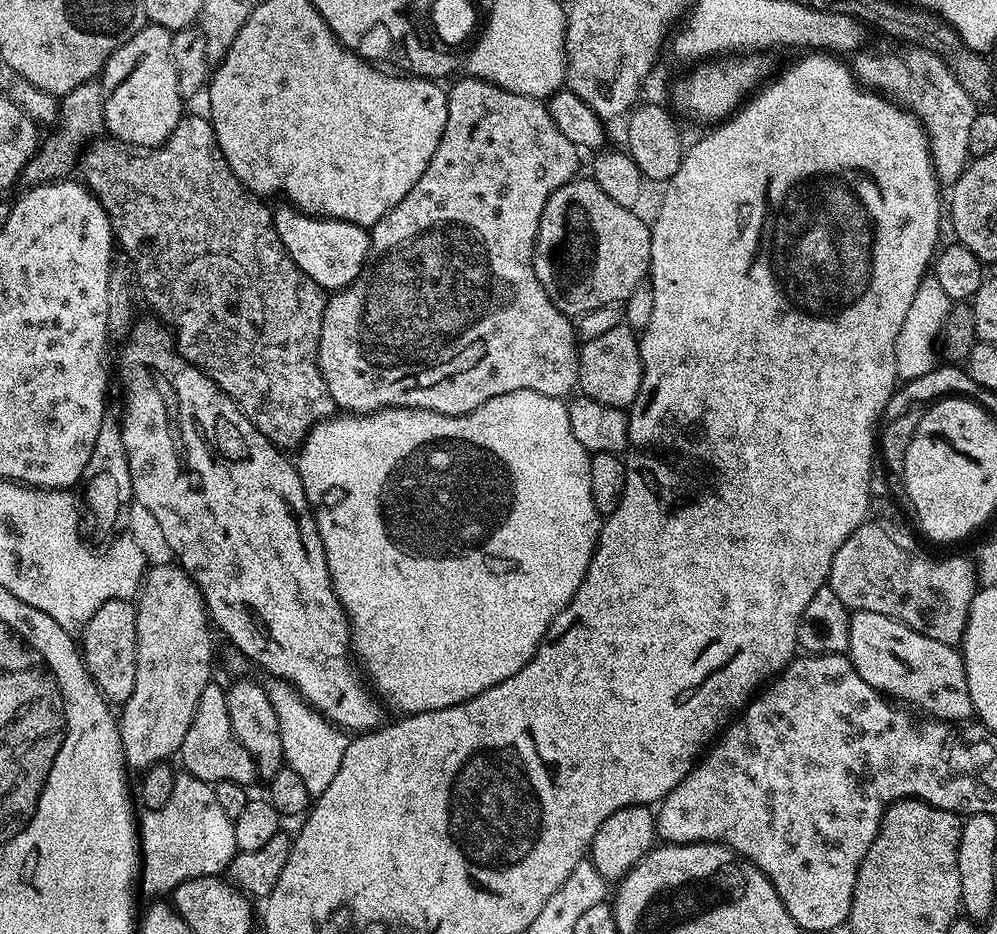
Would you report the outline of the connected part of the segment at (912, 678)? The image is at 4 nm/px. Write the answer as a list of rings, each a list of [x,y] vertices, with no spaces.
[[[870,610],[852,612],[850,615],[850,642],[846,653],[852,665],[862,674],[866,682],[885,697],[897,696],[916,708],[921,708],[928,718],[945,722],[968,722],[973,719],[972,699],[966,682],[963,655],[953,645],[934,642],[934,638],[926,638],[926,634],[918,634],[910,626],[900,620],[886,618],[886,614],[874,614]]]

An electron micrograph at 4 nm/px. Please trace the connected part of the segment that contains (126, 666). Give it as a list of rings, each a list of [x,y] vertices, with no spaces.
[[[113,598],[98,606],[94,618],[82,629],[82,655],[92,680],[109,705],[122,706],[134,694],[134,670],[138,662],[136,645],[136,604]]]

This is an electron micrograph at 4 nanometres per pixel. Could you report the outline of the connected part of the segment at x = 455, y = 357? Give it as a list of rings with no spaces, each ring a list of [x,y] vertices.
[[[465,75],[463,79],[447,89],[446,130],[438,142],[438,150],[434,150],[434,158],[430,158],[430,166],[426,166],[422,178],[414,182],[410,194],[406,194],[398,206],[391,208],[377,224],[372,225],[368,260],[356,280],[327,297],[321,322],[319,365],[335,407],[345,413],[367,414],[380,412],[383,408],[421,408],[447,416],[461,416],[478,410],[478,406],[490,402],[490,398],[518,390],[564,398],[571,388],[577,387],[580,379],[580,350],[573,321],[559,312],[554,302],[550,302],[542,282],[538,282],[534,274],[532,255],[538,226],[542,222],[542,210],[546,210],[546,202],[554,190],[577,179],[581,153],[558,130],[543,99],[502,90],[496,84],[479,80],[477,76]]]

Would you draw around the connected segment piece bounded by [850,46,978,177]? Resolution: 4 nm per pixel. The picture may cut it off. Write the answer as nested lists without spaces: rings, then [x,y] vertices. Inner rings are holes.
[[[900,46],[897,52],[868,52],[861,50],[851,57],[850,67],[853,76],[859,83],[869,90],[875,90],[881,94],[887,94],[897,104],[913,112],[920,120],[920,125],[924,127],[928,134],[928,149],[932,155],[932,165],[937,174],[943,173],[944,168],[952,171],[953,177],[961,176],[970,160],[970,130],[974,130],[978,115],[978,105],[976,101],[962,90],[958,78],[930,50],[917,46]]]

